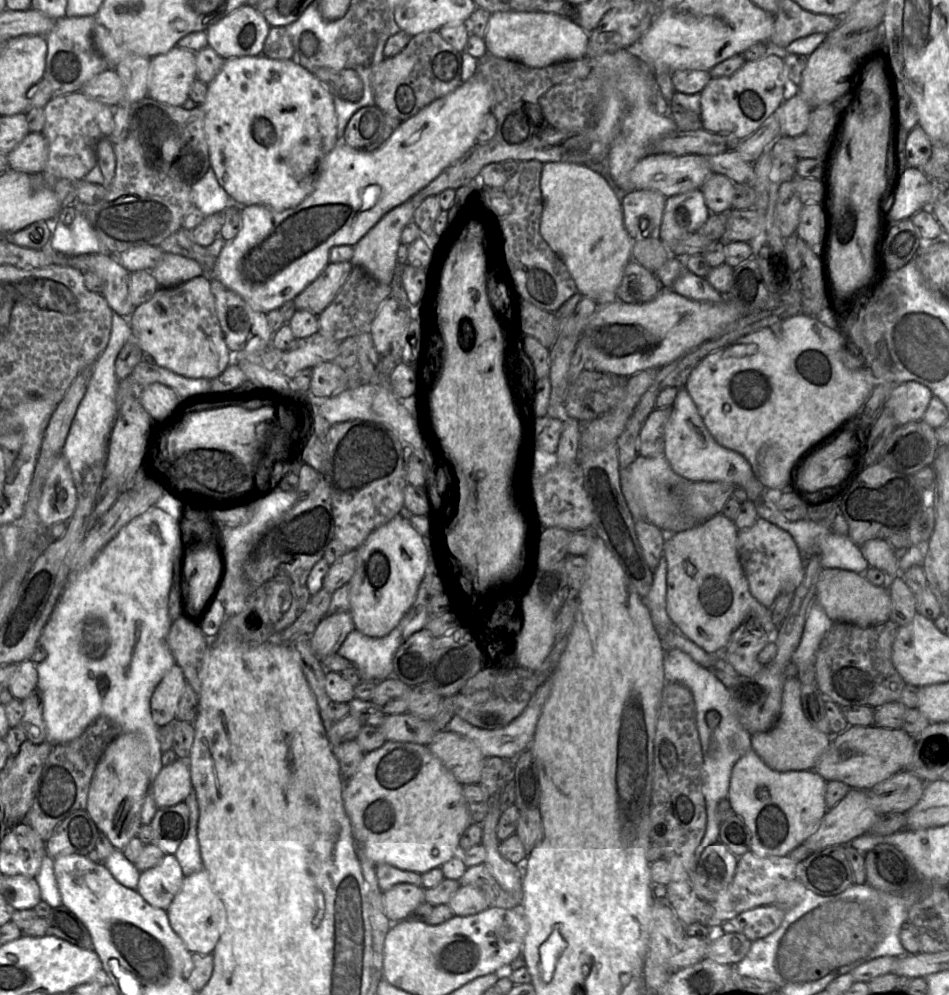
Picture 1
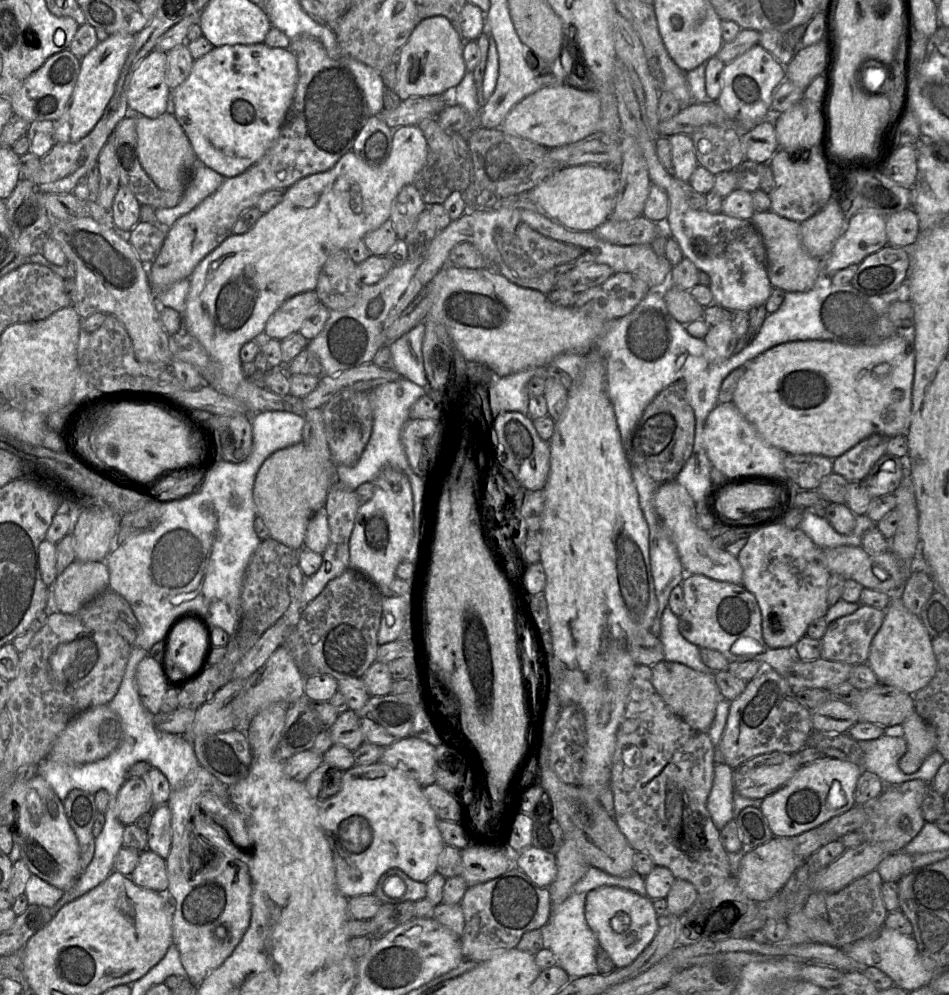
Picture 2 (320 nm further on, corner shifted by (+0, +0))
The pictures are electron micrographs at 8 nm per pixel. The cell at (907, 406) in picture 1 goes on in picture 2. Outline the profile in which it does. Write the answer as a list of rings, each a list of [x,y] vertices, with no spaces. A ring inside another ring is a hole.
[[[872,434],[833,460],[833,472],[848,482],[860,482],[875,463],[886,454],[891,438],[883,434]]]

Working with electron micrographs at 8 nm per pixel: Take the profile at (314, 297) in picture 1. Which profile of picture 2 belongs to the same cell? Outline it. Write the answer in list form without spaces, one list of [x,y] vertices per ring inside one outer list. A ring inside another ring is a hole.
[[[315,290],[290,297],[267,321],[264,337],[281,341],[298,332],[319,302]]]

